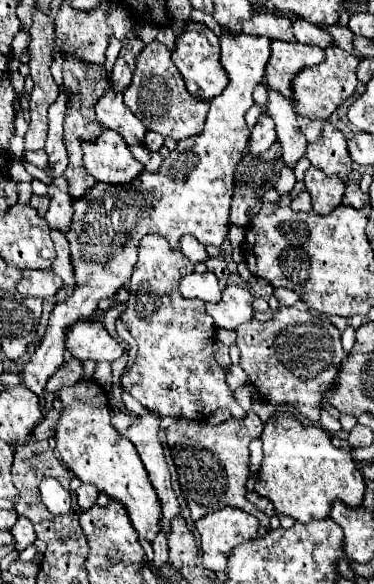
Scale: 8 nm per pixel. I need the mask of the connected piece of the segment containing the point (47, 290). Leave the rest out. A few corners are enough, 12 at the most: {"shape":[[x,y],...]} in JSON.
{"shape":[[51,269],[23,271],[17,291],[51,301],[63,279]]}

